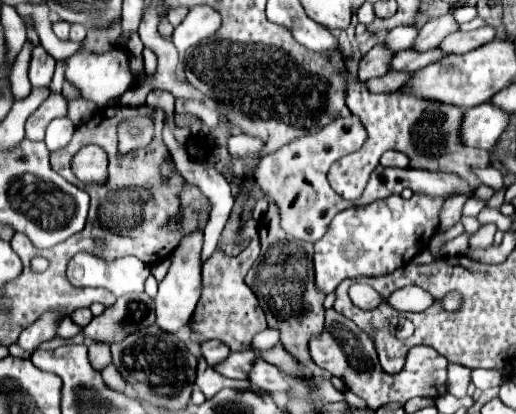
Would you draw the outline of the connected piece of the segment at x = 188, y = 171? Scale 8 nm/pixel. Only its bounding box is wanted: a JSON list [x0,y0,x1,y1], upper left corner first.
[164,116,234,260]

